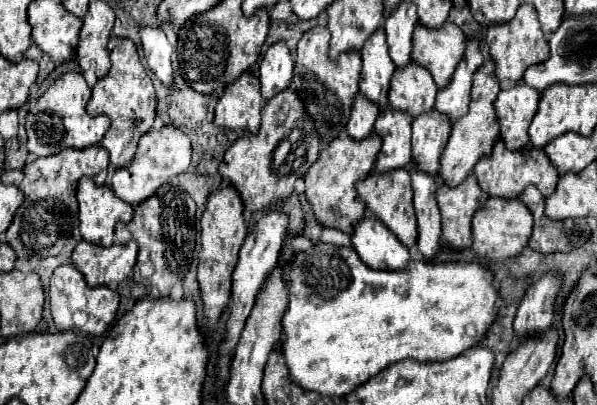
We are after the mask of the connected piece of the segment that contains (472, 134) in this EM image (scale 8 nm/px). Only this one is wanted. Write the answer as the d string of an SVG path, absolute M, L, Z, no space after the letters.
M486 61L474 73L470 111L464 119L460 119L460 123L454 123L448 145L440 157L440 179L448 185L456 185L468 173L472 173L472 169L476 167L480 157L486 155L488 151L492 151L494 143L500 139L500 125L498 125L498 117L496 117L496 107L494 107L496 95L500 93L500 79L496 77L494 69L496 69L494 61Z

